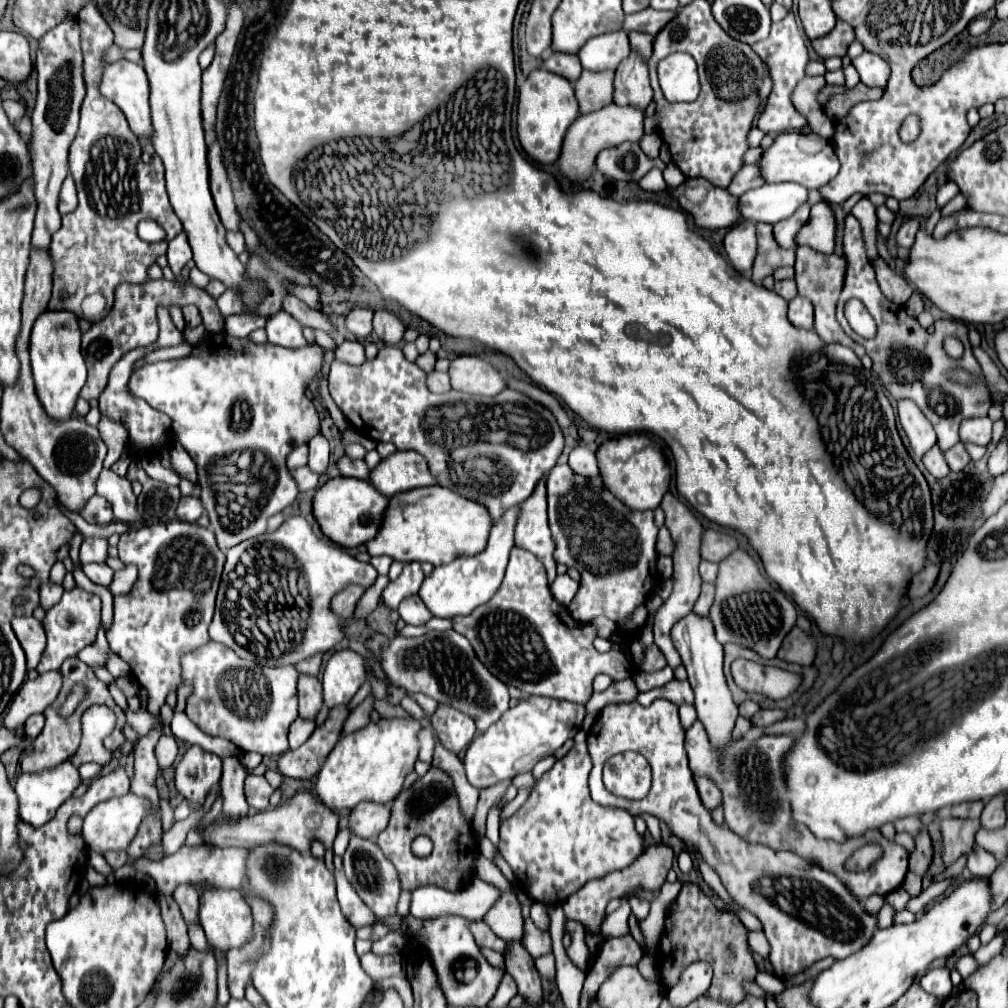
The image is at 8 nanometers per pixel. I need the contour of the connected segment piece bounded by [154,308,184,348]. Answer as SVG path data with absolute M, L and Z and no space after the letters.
M160 308L160 312L158 312L158 322L160 322L160 338L156 340L156 348L166 348L166 346L178 346L178 344L182 344L184 342L184 334L182 332L178 332L176 330L176 326L172 324L172 320L170 320L170 314L168 314L168 310L166 308Z

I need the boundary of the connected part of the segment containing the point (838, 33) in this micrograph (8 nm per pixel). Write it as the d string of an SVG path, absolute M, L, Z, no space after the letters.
M838 20L830 34L812 40L812 48L822 58L830 58L830 56L840 56L842 58L852 40L854 40L852 26L848 22L844 22L844 20Z

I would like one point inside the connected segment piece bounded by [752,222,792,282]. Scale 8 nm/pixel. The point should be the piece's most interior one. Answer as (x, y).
(770, 256)

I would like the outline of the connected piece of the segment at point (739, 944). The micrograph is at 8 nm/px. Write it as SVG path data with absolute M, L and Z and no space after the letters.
M684 884L666 918L664 936L674 944L674 952L672 952L674 964L668 972L666 972L666 964L660 966L664 988L672 988L678 982L678 976L684 966L688 966L694 960L706 960L714 966L714 980L708 994L712 994L714 998L740 1002L746 996L742 988L742 980L746 978L754 980L758 972L754 958L748 950L746 932L748 930L742 926L742 922L734 914L716 910L712 900L696 884Z

